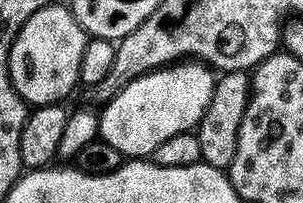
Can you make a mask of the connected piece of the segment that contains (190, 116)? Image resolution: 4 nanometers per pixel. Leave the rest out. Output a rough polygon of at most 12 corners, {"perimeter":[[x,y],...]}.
{"perimeter":[[186,60],[101,111],[101,141],[149,159],[197,131],[215,71]]}

